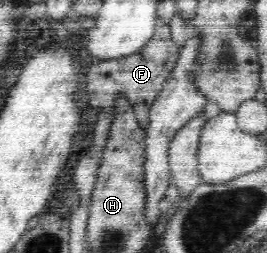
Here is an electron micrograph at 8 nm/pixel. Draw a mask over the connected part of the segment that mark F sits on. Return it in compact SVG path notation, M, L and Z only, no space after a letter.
M159 24L155 27L154 36L137 53L119 59L96 61L87 68L86 98L89 105L95 107L96 116L97 111L101 109L101 113L107 114L112 122L115 100L119 96L127 96L139 125L146 129L149 125L149 110L175 67L181 49L173 42L170 33L168 24Z

